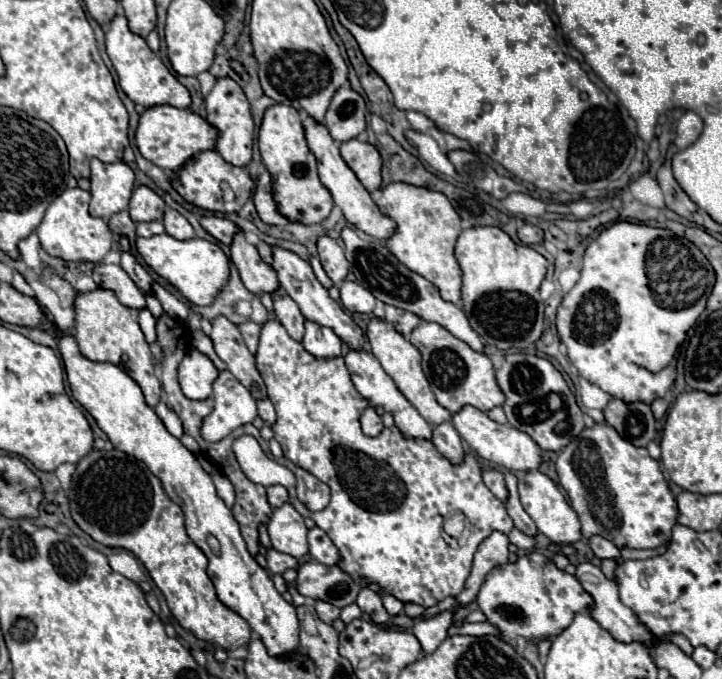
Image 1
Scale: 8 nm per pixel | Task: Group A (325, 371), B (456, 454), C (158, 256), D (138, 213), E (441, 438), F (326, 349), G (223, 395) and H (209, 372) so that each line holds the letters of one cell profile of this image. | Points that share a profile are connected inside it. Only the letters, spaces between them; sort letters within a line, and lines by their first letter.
A
B E
C
D
F
G
H

